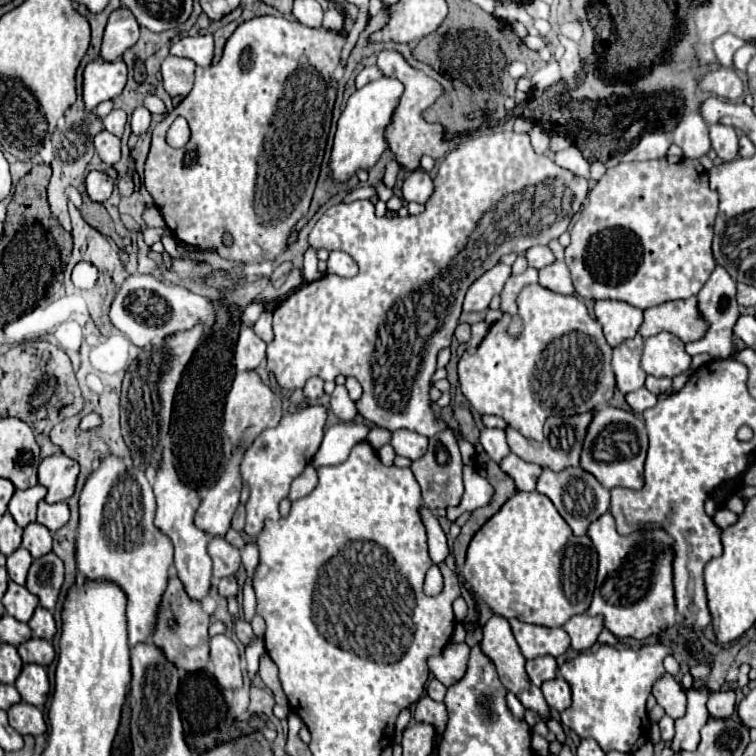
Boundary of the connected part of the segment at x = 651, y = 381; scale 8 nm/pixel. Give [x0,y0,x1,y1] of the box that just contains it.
[645,377,673,395]

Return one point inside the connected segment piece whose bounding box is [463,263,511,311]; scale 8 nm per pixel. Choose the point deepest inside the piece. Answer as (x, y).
(479, 296)

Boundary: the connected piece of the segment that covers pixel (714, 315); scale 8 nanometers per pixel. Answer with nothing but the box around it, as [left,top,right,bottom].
[687,265,739,359]

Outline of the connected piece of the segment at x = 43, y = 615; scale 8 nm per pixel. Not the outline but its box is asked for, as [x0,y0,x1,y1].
[29,607,55,641]

